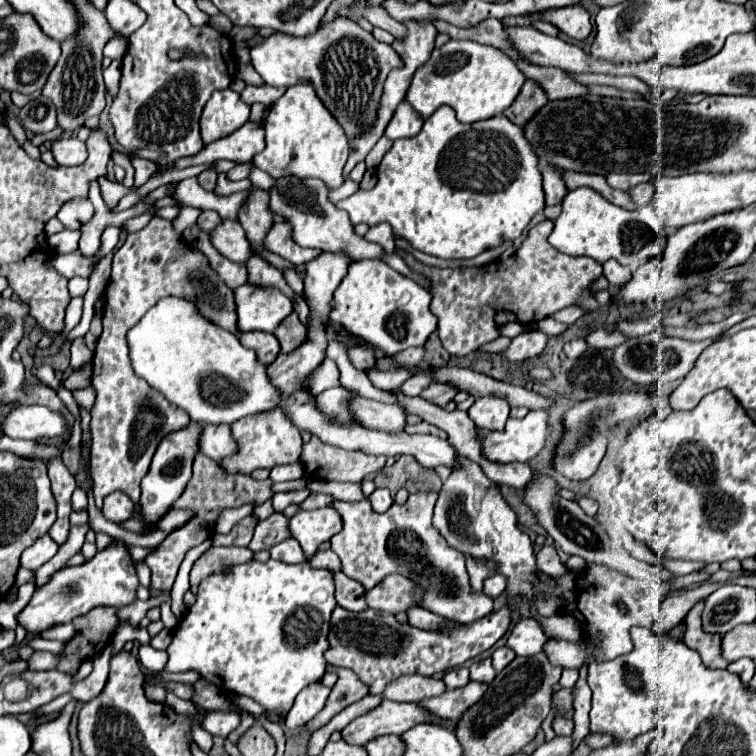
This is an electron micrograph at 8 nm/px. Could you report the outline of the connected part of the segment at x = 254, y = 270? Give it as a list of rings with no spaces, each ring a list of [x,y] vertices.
[[[252,255],[252,259],[248,259],[246,267],[248,267],[248,283],[252,283],[252,285],[264,285],[264,287],[278,287],[294,303],[294,293],[288,287],[288,283],[284,283],[282,273],[276,267],[272,267],[270,263],[266,263],[264,257]]]

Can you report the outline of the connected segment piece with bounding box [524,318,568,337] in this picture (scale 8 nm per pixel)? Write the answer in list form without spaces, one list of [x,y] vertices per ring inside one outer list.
[[[546,318],[544,321],[538,321],[535,324],[530,324],[529,326],[524,326],[525,331],[527,330],[540,330],[544,331],[546,335],[550,335],[550,337],[556,337],[556,335],[562,335],[566,329],[568,329],[568,325],[564,325],[564,323],[558,323],[556,319]]]

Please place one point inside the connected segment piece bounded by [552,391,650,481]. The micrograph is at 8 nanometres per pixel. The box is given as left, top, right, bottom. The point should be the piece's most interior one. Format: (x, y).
(588, 426)

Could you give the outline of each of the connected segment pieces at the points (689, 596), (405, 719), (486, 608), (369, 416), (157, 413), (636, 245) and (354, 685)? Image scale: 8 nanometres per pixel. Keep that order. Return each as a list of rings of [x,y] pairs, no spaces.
[[[736,577],[730,579],[730,581],[724,581],[724,583],[702,583],[698,585],[696,589],[692,591],[684,591],[684,593],[676,593],[672,597],[668,597],[664,603],[662,603],[662,611],[660,611],[660,619],[656,621],[651,629],[657,635],[666,635],[684,621],[686,613],[692,609],[692,605],[696,605],[700,599],[704,599],[706,595],[710,595],[714,589],[722,587],[722,585],[728,585],[728,583],[736,583]]]
[[[382,699],[382,703],[372,709],[370,713],[356,717],[350,725],[347,725],[341,732],[342,739],[346,743],[352,745],[364,745],[374,737],[380,735],[402,735],[404,731],[394,731],[394,729],[410,729],[418,723],[440,723],[446,725],[444,721],[432,717],[430,713],[426,713],[422,707],[418,707],[416,703],[396,703],[396,701],[388,701]]]
[[[410,493],[408,501],[404,505],[392,505],[384,513],[372,511],[368,499],[362,499],[356,503],[348,503],[348,501],[330,503],[330,507],[340,511],[340,519],[344,519],[344,529],[330,539],[332,551],[338,555],[338,559],[342,563],[342,573],[346,573],[350,579],[362,583],[364,589],[372,589],[386,575],[392,575],[392,573],[404,575],[404,577],[412,579],[412,583],[416,583],[416,587],[422,591],[422,599],[416,601],[418,607],[422,607],[430,613],[436,613],[440,617],[452,619],[456,623],[472,623],[472,621],[482,619],[488,613],[492,613],[492,599],[488,595],[484,595],[482,591],[474,591],[470,587],[464,555],[460,551],[448,547],[444,537],[440,537],[440,533],[434,529],[432,511],[434,511],[436,497],[438,497],[436,493]]]
[[[352,397],[348,401],[352,419],[362,427],[376,427],[382,431],[402,431],[406,425],[406,413],[398,405],[378,403],[366,397]]]
[[[152,217],[144,229],[128,235],[122,249],[114,255],[112,277],[104,291],[104,331],[98,337],[96,355],[92,359],[92,387],[96,391],[96,401],[90,409],[90,473],[94,479],[94,501],[98,509],[102,507],[104,497],[112,491],[124,491],[134,503],[138,503],[140,479],[148,473],[158,443],[168,433],[180,431],[190,423],[184,411],[172,407],[164,395],[152,391],[152,387],[132,371],[128,357],[128,329],[134,327],[134,323],[162,297],[186,299],[196,305],[204,319],[230,333],[238,333],[232,289],[216,275],[206,255],[182,241],[182,235],[174,231],[170,221]]]
[[[580,187],[570,191],[562,201],[562,213],[554,221],[554,231],[548,237],[550,245],[560,253],[572,257],[592,257],[598,263],[606,263],[608,259],[616,259],[624,265],[630,265],[628,251],[636,251],[636,265],[646,263],[648,259],[660,255],[660,243],[666,243],[666,231],[662,223],[652,213],[642,211],[626,211],[608,203],[602,195],[598,195],[590,187]]]
[[[327,664],[326,671],[336,671],[338,681],[336,681],[336,685],[332,687],[332,691],[328,695],[324,711],[320,711],[320,715],[316,715],[316,719],[312,719],[304,727],[310,733],[320,729],[322,725],[326,725],[336,713],[340,713],[348,705],[352,705],[352,703],[356,703],[356,701],[360,701],[362,697],[368,695],[368,687],[364,687],[364,683],[356,675],[352,675],[352,671],[348,671],[346,668],[334,667],[330,664]]]

